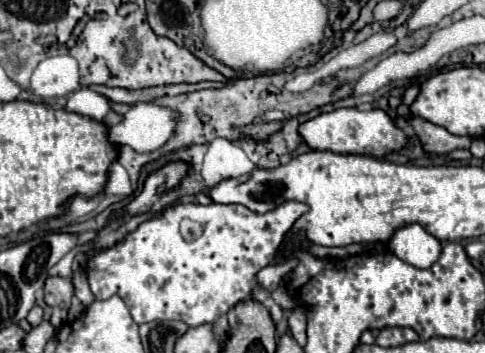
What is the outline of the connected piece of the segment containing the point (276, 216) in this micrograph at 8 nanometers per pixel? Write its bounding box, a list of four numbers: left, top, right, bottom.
[86,202,308,326]

